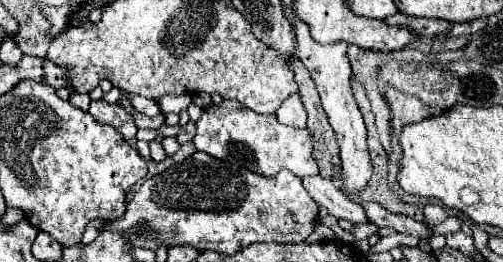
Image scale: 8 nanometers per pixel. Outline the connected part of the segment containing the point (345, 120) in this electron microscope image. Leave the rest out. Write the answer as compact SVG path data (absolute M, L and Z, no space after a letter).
M301 20L295 22L295 34L299 44L299 60L309 70L319 96L321 104L329 116L329 124L335 130L337 146L339 146L339 158L341 158L341 172L339 172L339 186L351 194L357 194L365 188L373 174L373 164L369 158L367 148L367 128L363 124L363 116L357 108L357 102L351 92L351 66L347 58L347 44L345 42L333 42L333 44L319 44L311 38L307 24L301 24Z

